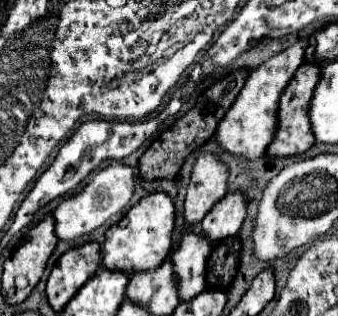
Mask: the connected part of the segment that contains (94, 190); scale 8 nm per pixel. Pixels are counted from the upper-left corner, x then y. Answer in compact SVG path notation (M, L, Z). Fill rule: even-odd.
M110 163L108 167L98 171L94 179L80 193L64 199L56 207L54 219L56 219L58 239L70 241L70 239L80 239L84 235L90 235L96 227L106 223L112 215L122 211L122 207L128 205L132 193L134 193L134 169L124 163Z

